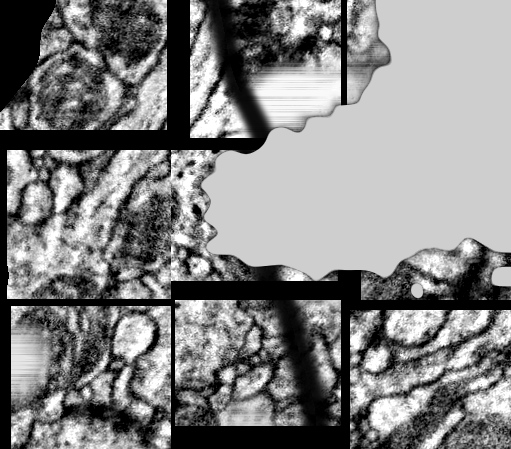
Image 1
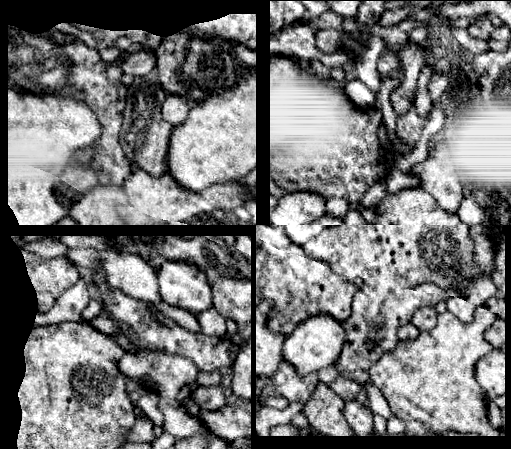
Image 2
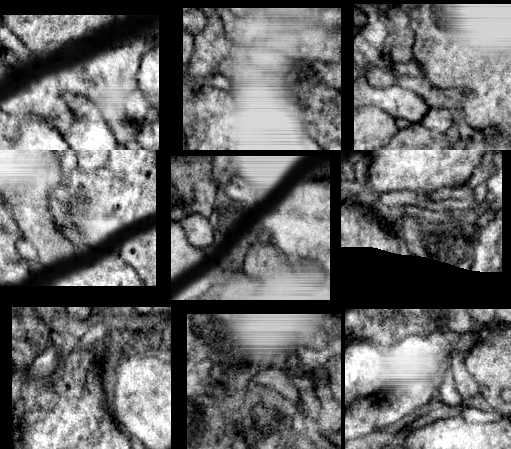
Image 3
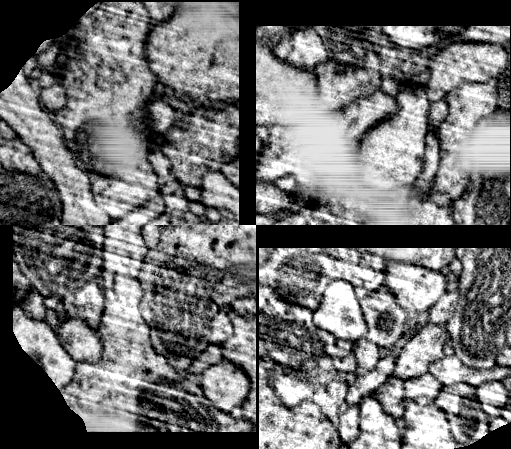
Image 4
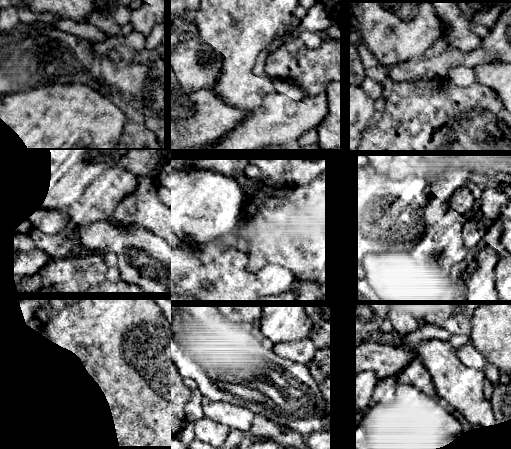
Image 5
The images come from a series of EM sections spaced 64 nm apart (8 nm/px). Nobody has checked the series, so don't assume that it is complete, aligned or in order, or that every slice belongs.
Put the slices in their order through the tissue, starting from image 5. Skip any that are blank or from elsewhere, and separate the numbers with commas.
5, 4, 1, 2, 3

